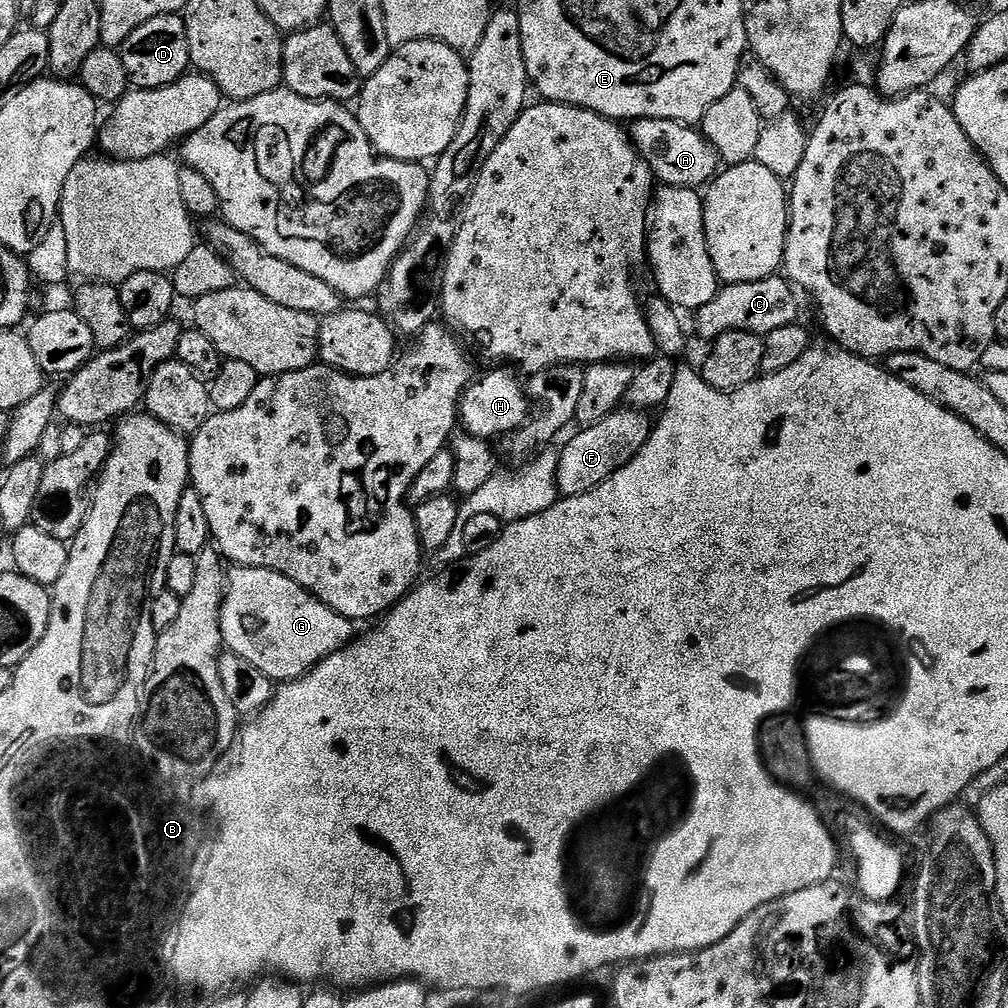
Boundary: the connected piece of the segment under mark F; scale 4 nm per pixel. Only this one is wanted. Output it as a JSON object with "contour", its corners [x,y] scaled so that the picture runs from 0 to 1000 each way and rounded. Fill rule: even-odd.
{"contour":[[[616,403],[610,409],[606,409],[601,415],[597,415],[597,419],[585,421],[574,426],[572,433],[567,433],[561,438],[560,444],[555,445],[556,453],[554,454],[554,464],[552,466],[552,487],[557,493],[572,492],[573,490],[581,490],[585,486],[589,486],[589,482],[593,482],[597,478],[601,478],[601,474],[605,474],[605,470],[614,469],[618,465],[621,458],[632,455],[637,446],[637,442],[643,440],[645,431],[649,427],[649,417],[642,408],[626,403]]]}

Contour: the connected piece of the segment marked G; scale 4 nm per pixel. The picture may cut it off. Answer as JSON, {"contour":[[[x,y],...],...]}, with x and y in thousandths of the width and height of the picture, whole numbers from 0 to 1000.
{"contour":[[[230,562],[225,564],[224,578],[222,581],[222,596],[218,602],[218,628],[222,634],[221,642],[227,647],[236,649],[236,653],[244,653],[244,657],[256,661],[256,665],[260,665],[260,669],[264,669],[272,677],[285,677],[294,675],[298,671],[303,671],[316,655],[321,655],[322,652],[349,637],[351,633],[351,626],[349,627],[349,623],[351,623],[350,616],[345,615],[342,611],[335,609],[331,605],[327,605],[327,601],[323,601],[315,593],[312,593],[303,583],[296,581],[296,577],[284,573],[284,569],[276,569],[270,563],[240,563],[237,562]]]}

